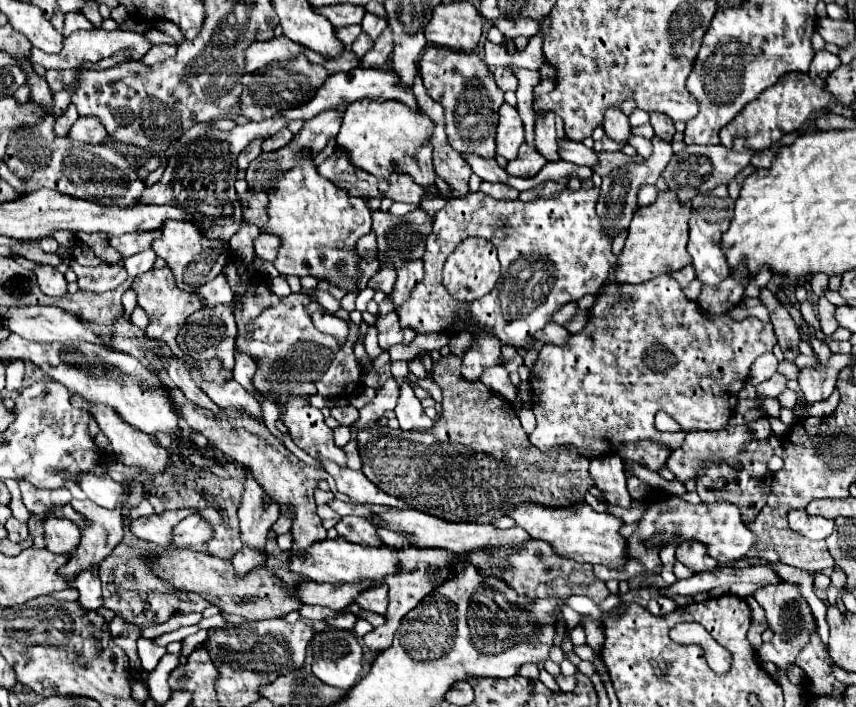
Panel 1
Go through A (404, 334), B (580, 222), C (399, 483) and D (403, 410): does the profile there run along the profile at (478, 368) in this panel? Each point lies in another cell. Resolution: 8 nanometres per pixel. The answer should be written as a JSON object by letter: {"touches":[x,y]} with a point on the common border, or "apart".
{"A":"apart","B":{"touches":[497,339]},"C":{"touches":[464,377]},"D":"apart"}

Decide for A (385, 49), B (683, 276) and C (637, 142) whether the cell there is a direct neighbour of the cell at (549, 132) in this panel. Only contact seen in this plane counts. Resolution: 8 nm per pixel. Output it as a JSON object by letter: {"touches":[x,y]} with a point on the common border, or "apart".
{"A":"apart","B":"apart","C":"apart"}

